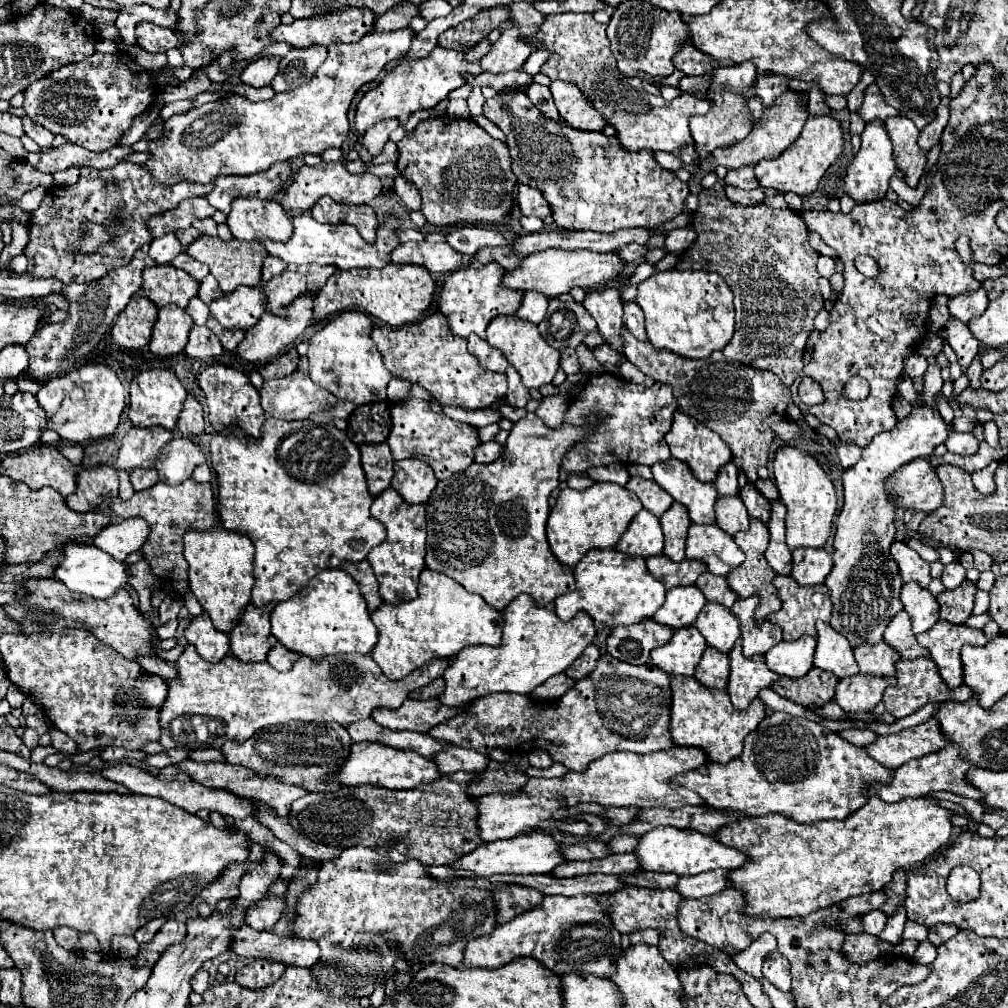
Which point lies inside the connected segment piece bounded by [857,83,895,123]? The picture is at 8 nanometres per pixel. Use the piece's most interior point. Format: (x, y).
(873, 107)

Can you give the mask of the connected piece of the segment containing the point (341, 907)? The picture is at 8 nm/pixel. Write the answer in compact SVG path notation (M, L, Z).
M349 847L343 849L333 861L323 861L319 879L311 889L307 889L297 901L295 935L303 939L315 939L321 945L321 963L311 967L321 985L329 985L333 995L351 993L357 997L367 997L373 993L375 985L391 971L397 953L387 947L387 941L397 941L401 955L415 959L417 963L445 963L451 967L461 967L465 945L481 935L491 933L497 927L497 903L491 889L461 889L451 881L441 881L429 875L427 865L421 861L395 863L385 855L379 855L369 847Z

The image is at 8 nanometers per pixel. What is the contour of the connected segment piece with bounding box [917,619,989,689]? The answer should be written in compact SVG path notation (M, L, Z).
M937 621L929 631L917 635L917 641L931 651L939 675L949 689L955 689L963 683L961 669L961 647L963 645L985 645L989 639L981 629L971 629L967 625L953 625L947 621Z

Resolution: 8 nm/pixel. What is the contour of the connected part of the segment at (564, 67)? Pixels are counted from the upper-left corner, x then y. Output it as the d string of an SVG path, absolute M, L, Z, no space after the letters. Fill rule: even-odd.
M559 13L547 15L541 31L533 35L549 49L553 55L541 67L541 71L551 79L563 79L579 85L579 89L593 101L593 105L605 115L607 123L617 129L617 137L623 149L641 151L675 151L677 147L685 147L681 159L685 165L697 163L697 151L693 149L693 137L689 133L689 117L705 115L713 101L699 99L689 93L681 93L673 101L665 101L661 95L651 95L643 89L641 79L625 77L617 69L617 61L611 53L609 39L605 35L607 25L601 25L589 13Z

